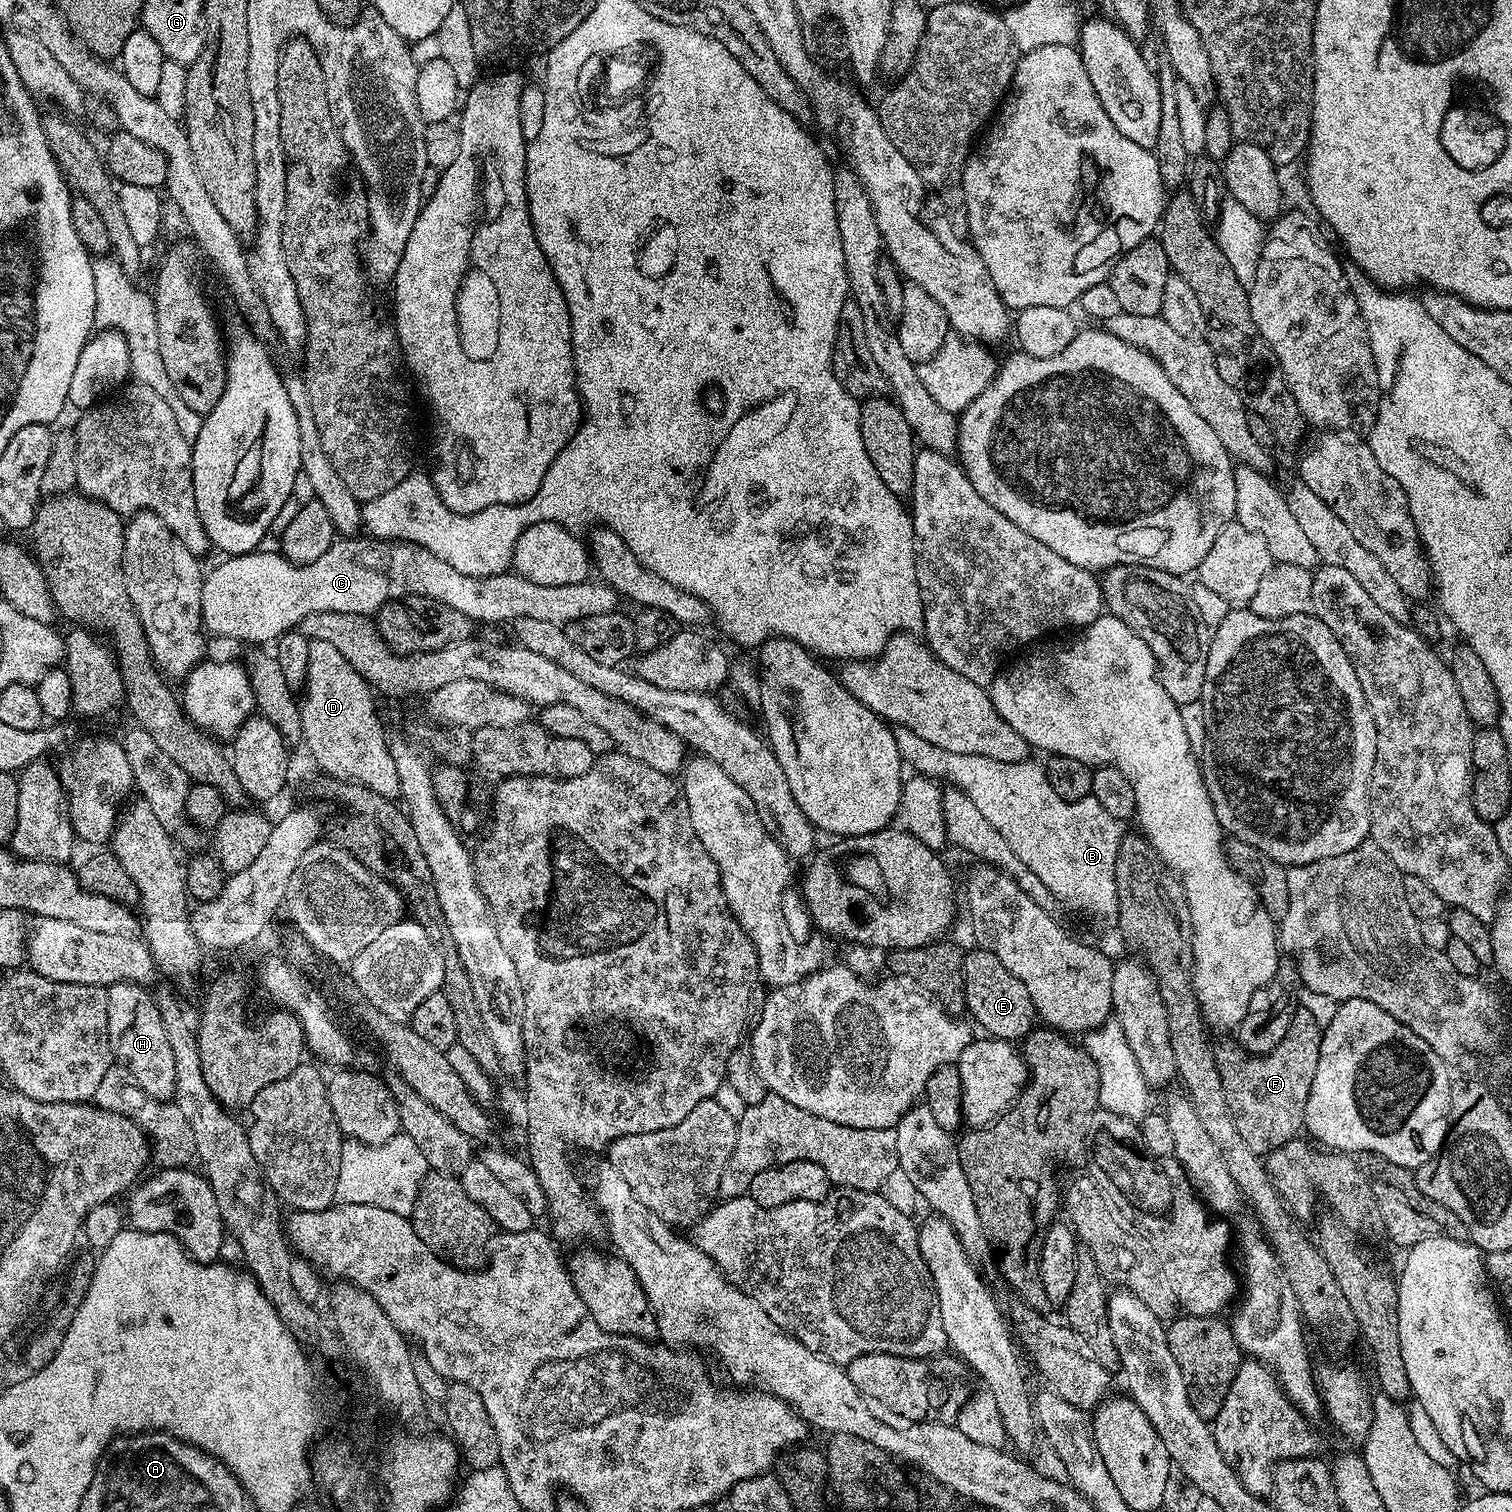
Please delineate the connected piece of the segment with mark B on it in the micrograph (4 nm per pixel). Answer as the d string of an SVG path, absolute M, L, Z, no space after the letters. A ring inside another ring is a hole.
M897 727L894 731L894 742L898 744L898 754L901 765L908 764L913 773L933 780L950 778L955 787L966 792L974 806L977 807L986 820L1009 843L1016 857L1022 859L1022 864L1028 866L1036 874L1046 888L1060 901L1065 909L1072 909L1087 914L1087 920L1096 928L1106 930L1114 928L1119 923L1117 879L1114 869L1117 866L1118 850L1121 840L1126 835L1123 821L1111 817L1109 813L1092 795L1084 799L1066 800L1055 793L1054 786L1046 777L1041 763L1026 759L1022 763L997 762L994 758L974 754L955 754L954 751L943 750L926 738L914 734L914 730Z

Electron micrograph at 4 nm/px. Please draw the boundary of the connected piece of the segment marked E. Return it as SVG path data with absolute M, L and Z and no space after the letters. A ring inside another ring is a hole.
M976 946L964 953L964 1006L967 1015L977 1025L985 1028L989 1037L997 1040L1023 1041L1024 1037L1032 1031L1038 1017L1036 1007L1026 991L1026 986L992 952Z

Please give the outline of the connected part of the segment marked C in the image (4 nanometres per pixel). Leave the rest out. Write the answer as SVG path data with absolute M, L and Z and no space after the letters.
M337 538L330 550L306 566L292 564L279 551L264 552L257 550L241 556L221 559L221 564L205 575L202 586L202 628L205 633L225 636L228 640L245 640L248 646L268 646L276 641L283 632L291 632L308 614L318 611L342 611L371 617L379 612L386 602L403 600L405 596L425 596L434 598L434 602L446 602L453 610L466 614L473 622L481 620L484 624L500 624L503 620L515 622L516 619L539 618L542 622L554 622L558 625L578 622L578 618L590 618L593 614L610 614L621 607L622 598L616 591L603 582L586 579L573 585L538 586L526 578L511 571L500 576L471 576L454 570L442 558L434 558L430 550L417 544L405 544L399 540L380 540L377 538Z

